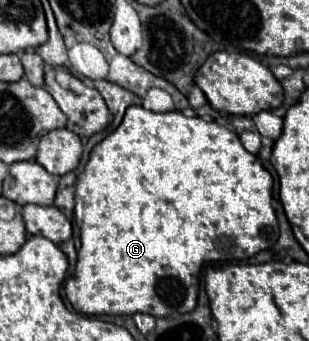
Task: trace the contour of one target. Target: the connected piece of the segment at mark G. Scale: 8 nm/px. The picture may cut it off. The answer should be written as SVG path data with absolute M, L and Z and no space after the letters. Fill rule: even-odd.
M133 105L125 111L121 125L107 135L101 143L97 143L91 151L89 163L85 165L83 175L77 177L75 183L75 223L81 229L81 249L78 250L77 263L74 273L65 282L64 290L73 308L88 316L102 315L133 315L133 313L149 313L153 317L171 317L193 311L197 305L199 293L199 273L203 263L209 261L245 261L259 251L273 247L279 239L279 223L275 211L271 207L271 191L273 179L269 171L261 165L257 155L245 151L239 141L239 135L215 121L203 121L201 117L185 117L179 111L169 113L153 113L145 107Z

